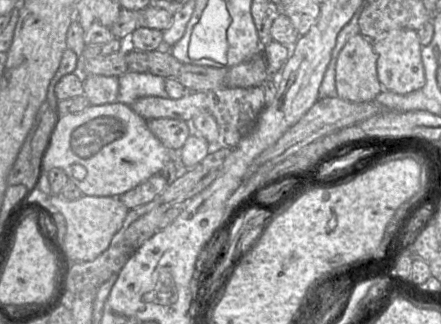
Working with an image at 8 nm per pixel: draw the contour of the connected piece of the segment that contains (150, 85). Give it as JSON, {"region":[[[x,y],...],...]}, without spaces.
{"region":[[[127,71],[118,77],[119,94],[117,102],[132,105],[136,100],[144,97],[169,98],[165,89],[165,78],[149,72],[138,73]]]}

